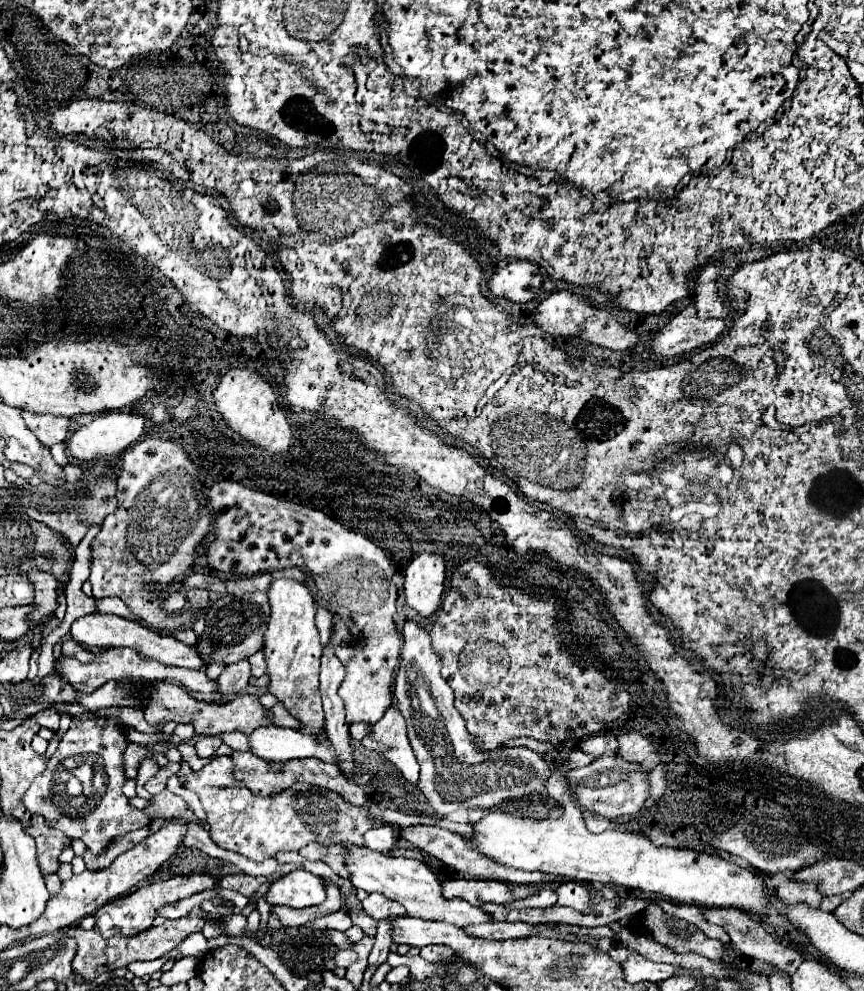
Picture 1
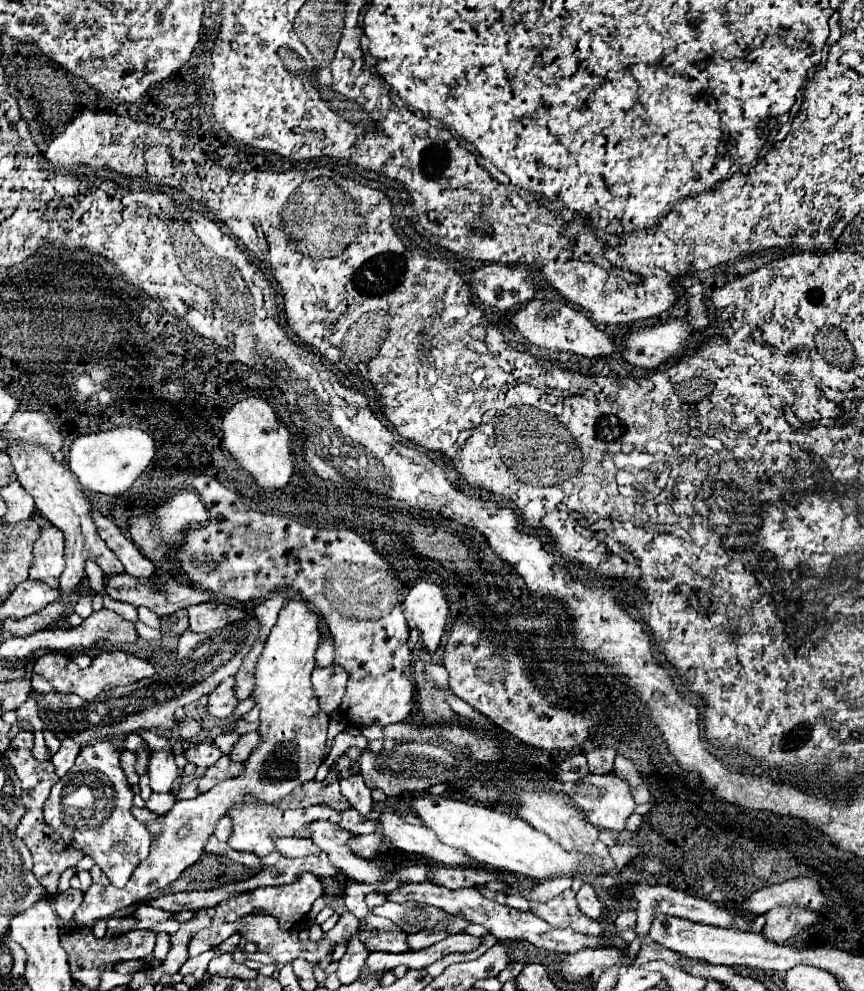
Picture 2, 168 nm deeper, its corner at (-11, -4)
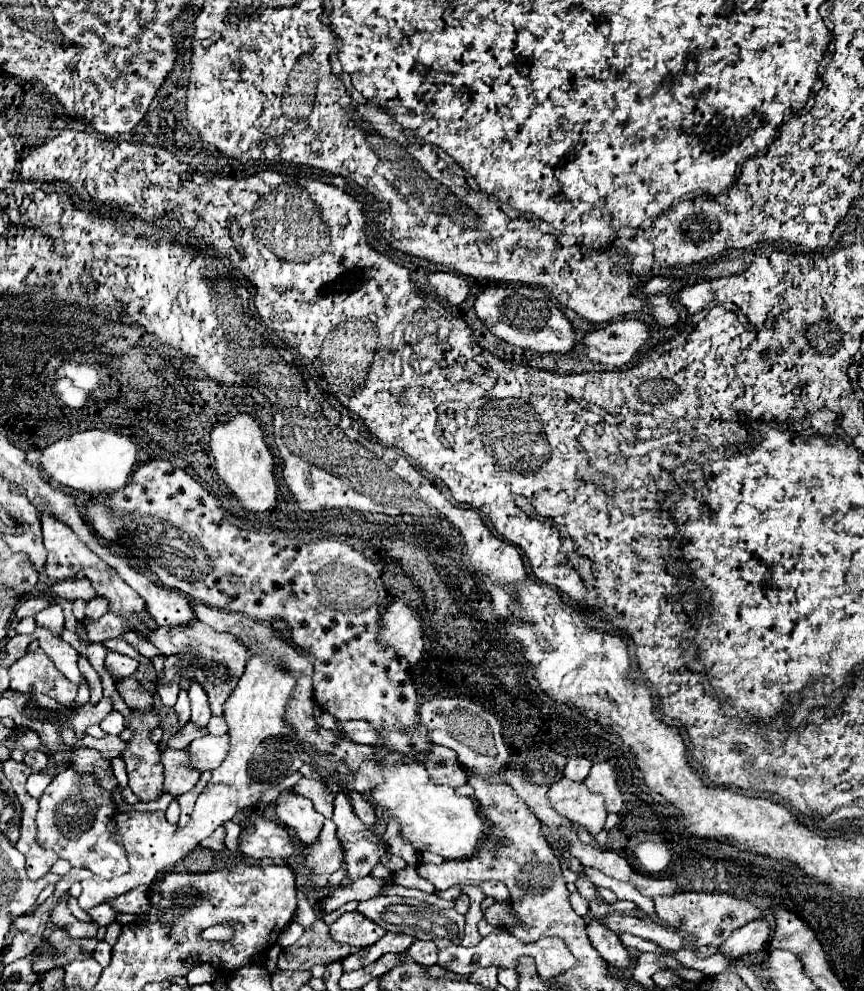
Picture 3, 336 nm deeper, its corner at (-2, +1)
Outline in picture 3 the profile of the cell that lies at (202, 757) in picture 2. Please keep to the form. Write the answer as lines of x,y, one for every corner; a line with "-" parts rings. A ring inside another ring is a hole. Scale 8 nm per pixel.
165,748
161,752
161,764
163,764
163,792
179,796
189,792
197,780
199,780
199,772
197,770
189,770
187,768
187,750
173,750
173,748

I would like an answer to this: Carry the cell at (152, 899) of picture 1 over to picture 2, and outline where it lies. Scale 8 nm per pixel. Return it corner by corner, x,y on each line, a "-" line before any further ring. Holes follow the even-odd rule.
126,915
126,917
110,917
110,919
108,919
108,935
126,933
126,931
130,931
136,923
138,923
138,919
136,919
134,915

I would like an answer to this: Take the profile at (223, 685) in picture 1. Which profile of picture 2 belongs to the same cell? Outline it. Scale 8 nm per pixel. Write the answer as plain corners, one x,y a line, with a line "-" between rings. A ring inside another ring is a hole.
228,677
210,693
208,713
220,719
226,719
234,713
236,707
238,707
238,697
234,695
234,679

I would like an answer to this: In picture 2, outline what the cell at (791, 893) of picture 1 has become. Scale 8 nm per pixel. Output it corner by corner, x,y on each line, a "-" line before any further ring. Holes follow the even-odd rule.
796,905
792,907
778,907
766,913
766,925
764,925
764,935
776,943
784,943
790,937
798,935
806,927
814,925
818,921
820,913
812,909
798,909

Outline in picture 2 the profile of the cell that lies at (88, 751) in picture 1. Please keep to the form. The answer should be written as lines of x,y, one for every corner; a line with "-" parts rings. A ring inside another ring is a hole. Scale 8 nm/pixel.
106,739
82,747
74,767
52,787
44,805
46,823
58,831
66,843
92,855
114,887
126,885
138,863
148,855
152,843
146,823
130,813
134,793
120,767
120,753
122,751

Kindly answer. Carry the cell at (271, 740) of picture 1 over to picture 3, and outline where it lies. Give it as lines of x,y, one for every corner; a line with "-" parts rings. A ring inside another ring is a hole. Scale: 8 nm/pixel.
205,734
201,738
195,738
189,746
189,764
187,768
195,768
199,772
205,770
215,770
223,760
229,750
229,736
211,736

